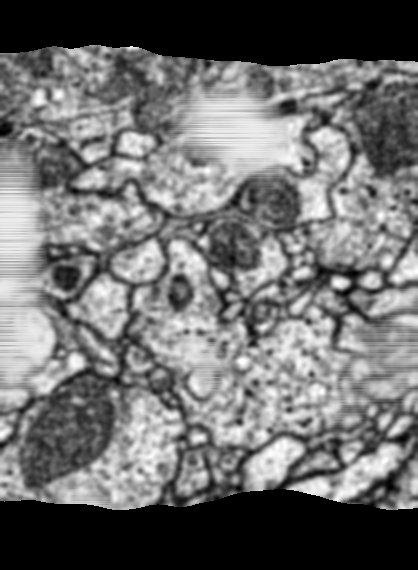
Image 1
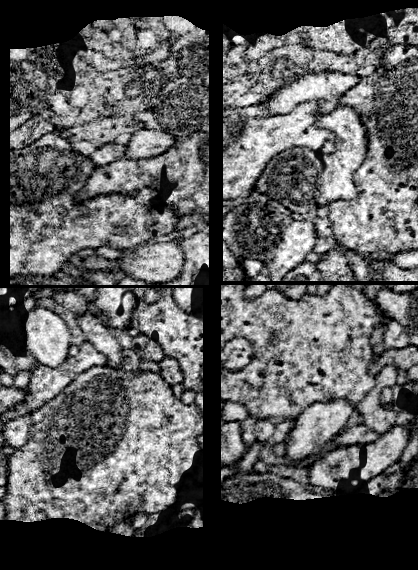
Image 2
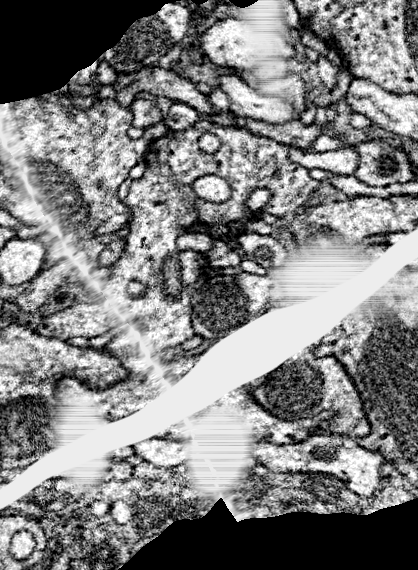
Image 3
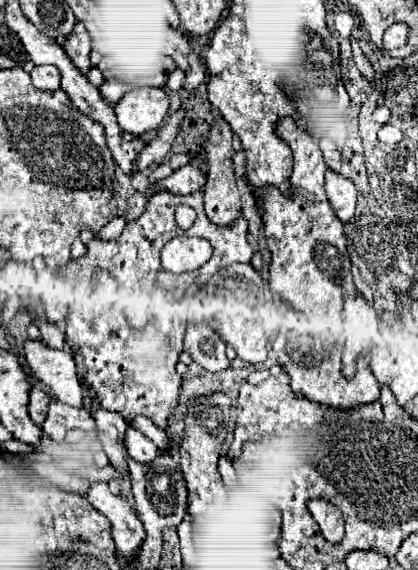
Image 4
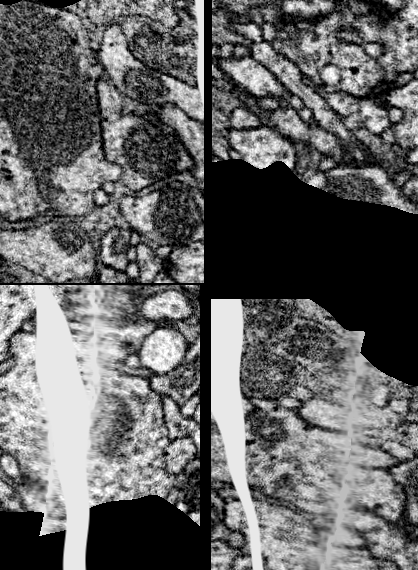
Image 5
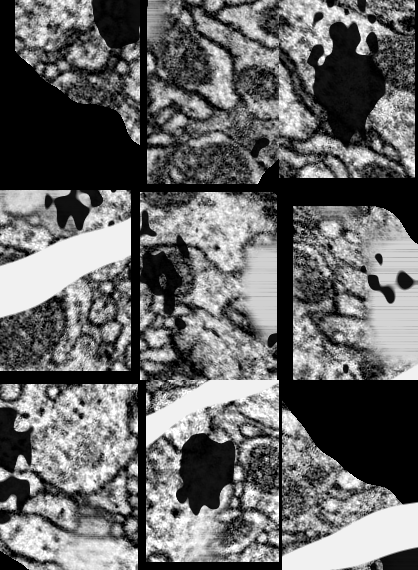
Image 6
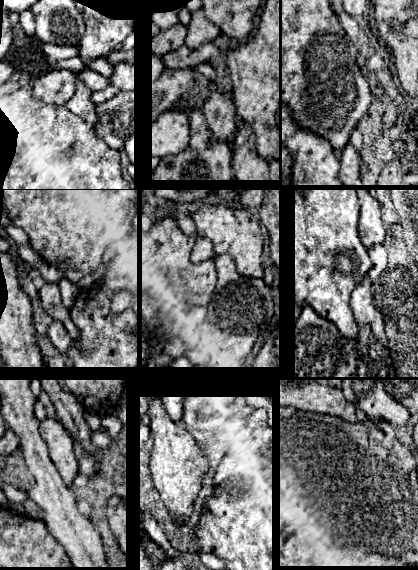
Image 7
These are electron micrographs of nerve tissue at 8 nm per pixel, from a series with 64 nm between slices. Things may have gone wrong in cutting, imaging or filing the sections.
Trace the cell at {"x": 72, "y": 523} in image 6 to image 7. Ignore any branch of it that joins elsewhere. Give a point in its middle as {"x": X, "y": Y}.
{"x": 10, "y": 443}

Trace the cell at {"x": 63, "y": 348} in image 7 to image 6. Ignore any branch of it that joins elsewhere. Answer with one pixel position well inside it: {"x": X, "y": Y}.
{"x": 130, "y": 51}

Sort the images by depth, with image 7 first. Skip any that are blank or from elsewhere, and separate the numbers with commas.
7, 5, 3, 4, 2, 1, 6

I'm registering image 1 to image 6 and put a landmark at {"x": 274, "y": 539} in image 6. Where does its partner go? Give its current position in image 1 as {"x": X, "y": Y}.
{"x": 293, "y": 302}

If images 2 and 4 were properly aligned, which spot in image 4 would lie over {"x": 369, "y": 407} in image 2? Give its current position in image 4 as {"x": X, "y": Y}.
{"x": 68, "y": 416}

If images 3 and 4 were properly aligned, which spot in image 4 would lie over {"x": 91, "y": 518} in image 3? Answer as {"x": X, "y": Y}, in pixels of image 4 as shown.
{"x": 390, "y": 107}

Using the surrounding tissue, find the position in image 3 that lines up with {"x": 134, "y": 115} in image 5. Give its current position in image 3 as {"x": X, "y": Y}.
{"x": 317, "y": 417}

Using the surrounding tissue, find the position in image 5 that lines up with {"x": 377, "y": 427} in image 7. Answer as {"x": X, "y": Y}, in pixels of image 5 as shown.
{"x": 98, "y": 59}

